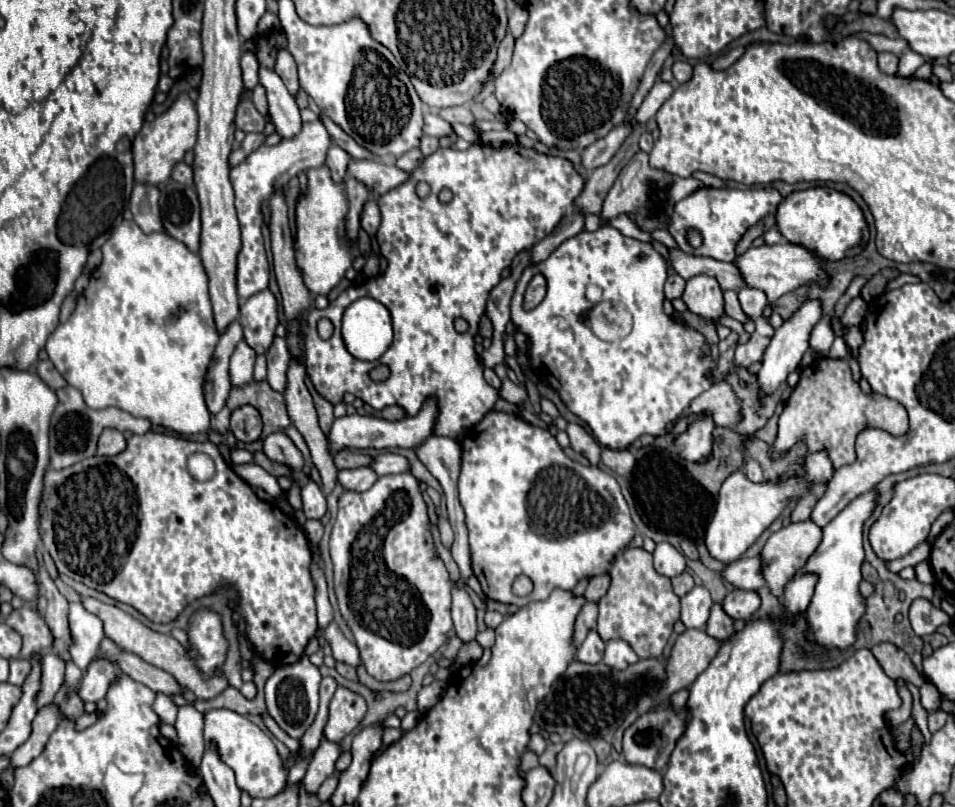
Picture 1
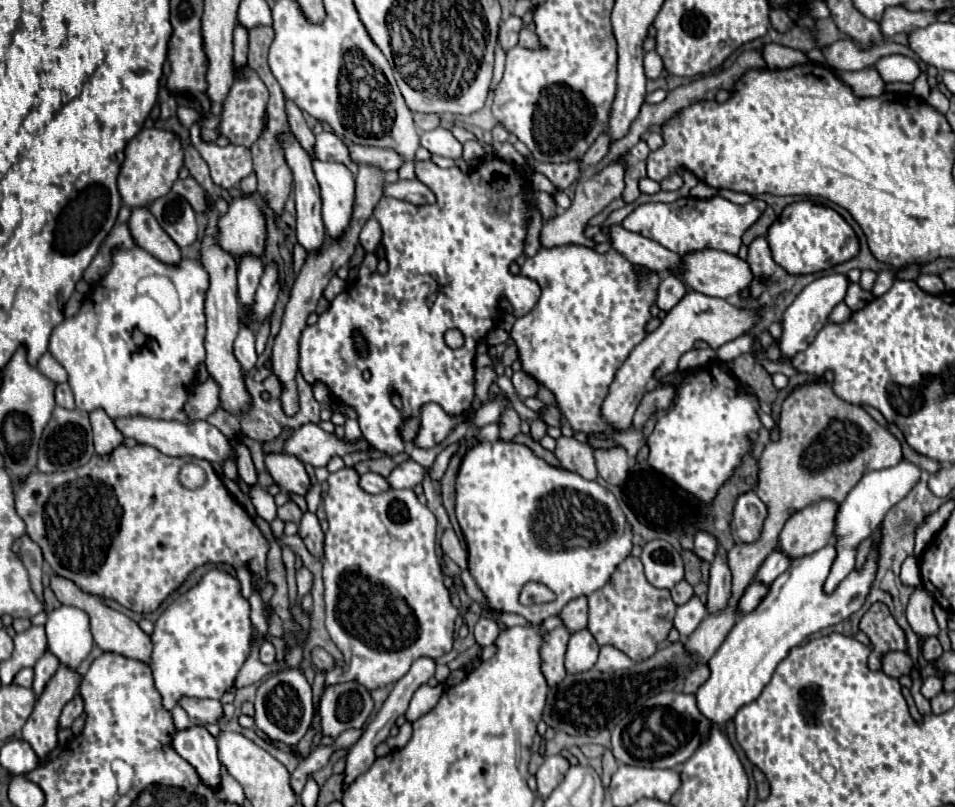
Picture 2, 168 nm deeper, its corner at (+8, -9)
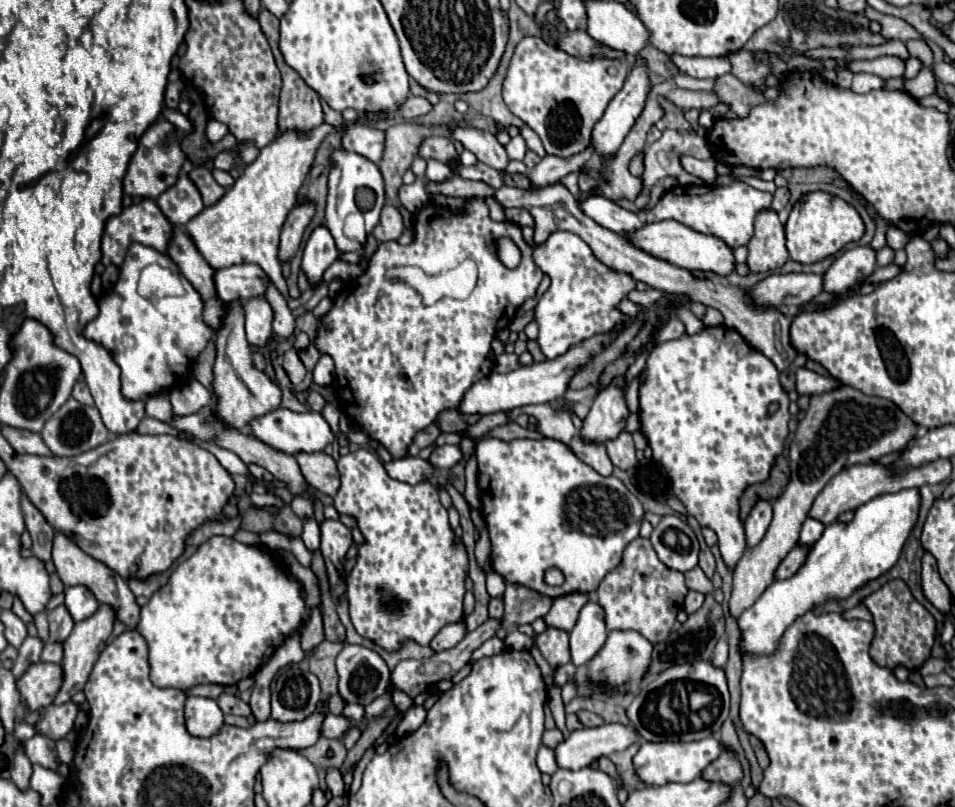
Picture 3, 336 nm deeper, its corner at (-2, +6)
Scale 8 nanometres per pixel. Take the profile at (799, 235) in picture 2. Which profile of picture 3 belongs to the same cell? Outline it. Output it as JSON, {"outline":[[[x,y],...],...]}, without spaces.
{"outline":[[[825,191],[807,193],[795,203],[795,207],[789,213],[789,219],[785,223],[787,233],[787,249],[789,257],[797,263],[817,263],[823,261],[829,255],[835,255],[841,251],[847,243],[859,241],[865,233],[863,219],[855,211],[853,205],[843,201],[841,197],[835,197]]]}

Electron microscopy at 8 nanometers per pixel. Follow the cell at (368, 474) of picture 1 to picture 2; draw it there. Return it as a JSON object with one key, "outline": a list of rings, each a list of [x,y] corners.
{"outline":[[[373,472],[363,474],[363,476],[359,478],[359,486],[361,486],[365,492],[369,492],[369,494],[379,494],[379,492],[383,492],[383,490],[389,490],[387,480],[385,480],[383,476],[379,476],[379,474],[373,474]]]}

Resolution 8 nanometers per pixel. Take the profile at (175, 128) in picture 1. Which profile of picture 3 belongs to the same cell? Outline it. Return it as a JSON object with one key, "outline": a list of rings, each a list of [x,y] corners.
{"outline":[[[157,121],[153,123],[145,135],[139,141],[139,147],[135,151],[135,155],[129,161],[129,169],[127,175],[123,179],[123,191],[131,197],[147,197],[147,199],[157,199],[163,191],[167,191],[171,185],[175,185],[181,165],[185,161],[185,155],[179,147],[177,141],[171,141],[167,145],[163,145],[163,139],[167,133],[173,131],[173,125],[169,121]]]}

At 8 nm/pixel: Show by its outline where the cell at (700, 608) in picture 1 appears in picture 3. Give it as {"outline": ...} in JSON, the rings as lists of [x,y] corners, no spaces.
{"outline":[[[689,591],[689,593],[687,593],[687,597],[685,597],[685,603],[683,603],[683,609],[691,615],[691,613],[695,613],[695,611],[703,605],[703,601],[705,601],[705,595],[703,595],[703,593]]]}

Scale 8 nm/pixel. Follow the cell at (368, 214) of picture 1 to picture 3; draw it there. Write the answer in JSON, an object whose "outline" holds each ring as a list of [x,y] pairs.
{"outline":[[[385,205],[383,213],[381,213],[381,221],[375,227],[373,235],[381,243],[383,241],[397,241],[401,237],[403,229],[405,229],[405,225],[403,225],[403,217],[401,217],[399,209],[393,205]]]}

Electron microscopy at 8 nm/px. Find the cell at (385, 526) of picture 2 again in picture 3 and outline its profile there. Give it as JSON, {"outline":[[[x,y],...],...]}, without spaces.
{"outline":[[[357,449],[343,455],[337,461],[337,467],[341,487],[333,497],[335,509],[341,515],[353,515],[359,531],[365,537],[365,543],[359,545],[357,563],[347,577],[349,613],[357,633],[375,641],[387,651],[399,649],[405,639],[413,639],[419,645],[429,645],[443,625],[463,619],[465,579],[469,575],[467,551],[449,525],[447,509],[439,503],[437,489],[429,483],[409,485],[391,479],[381,459],[367,449]]]}

